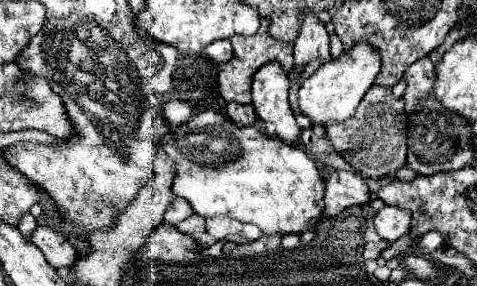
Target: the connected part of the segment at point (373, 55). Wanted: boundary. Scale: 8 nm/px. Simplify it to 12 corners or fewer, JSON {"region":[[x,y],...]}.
{"region":[[358,42],[298,90],[312,124],[354,116],[380,70]]}

